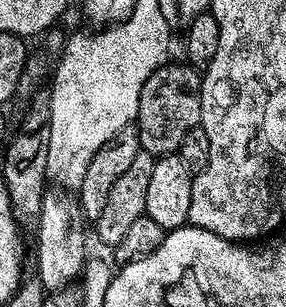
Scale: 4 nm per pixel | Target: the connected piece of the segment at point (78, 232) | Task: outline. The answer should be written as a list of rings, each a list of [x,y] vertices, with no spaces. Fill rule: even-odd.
[[[64,188],[46,189],[45,195],[41,198],[41,211],[37,213],[35,219],[35,227],[37,226],[37,270],[35,270],[35,276],[46,291],[72,286],[82,277],[83,246],[87,233],[85,225],[87,222],[81,213],[81,203],[70,191]]]

